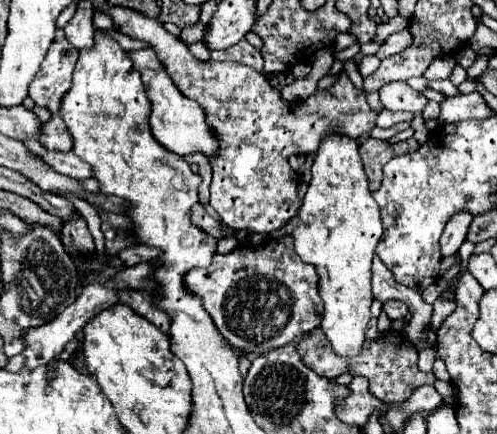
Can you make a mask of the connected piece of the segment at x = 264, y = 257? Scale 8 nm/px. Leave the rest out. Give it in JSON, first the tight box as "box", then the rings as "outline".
{"box":[184,235,324,353],"outline":[[[284,235],[282,239],[264,241],[258,247],[236,247],[228,255],[214,255],[212,263],[204,269],[190,269],[184,275],[184,289],[202,299],[204,309],[212,317],[216,329],[234,345],[236,351],[248,353],[266,353],[288,343],[298,341],[302,335],[316,329],[322,321],[324,307],[318,295],[316,269],[304,265],[296,251],[292,249],[292,237]]]}

